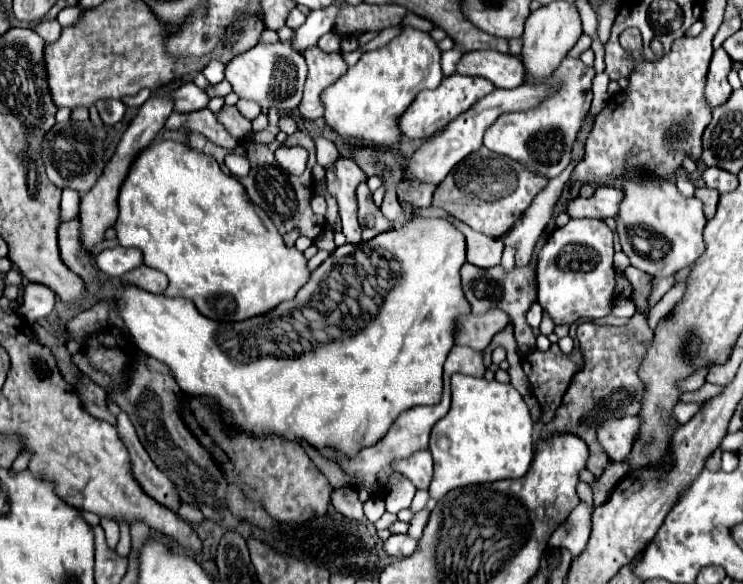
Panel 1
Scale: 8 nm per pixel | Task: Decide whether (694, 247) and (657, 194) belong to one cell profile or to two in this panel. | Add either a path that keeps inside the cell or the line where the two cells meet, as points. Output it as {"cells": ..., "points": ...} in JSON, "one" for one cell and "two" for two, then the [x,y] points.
{"cells":"one","points":[[674,223]]}

